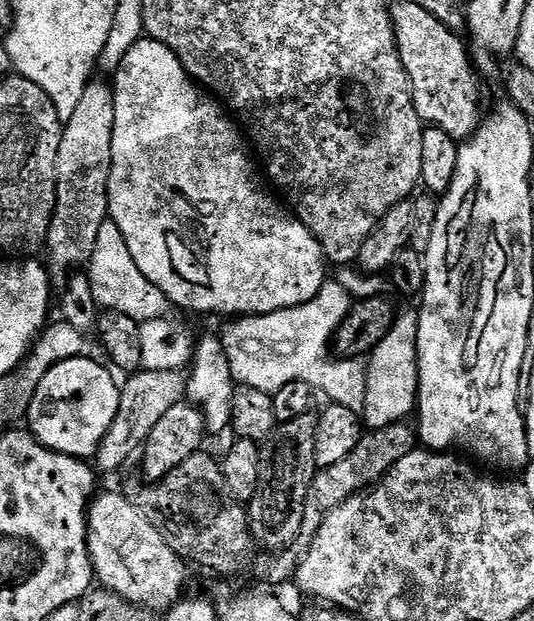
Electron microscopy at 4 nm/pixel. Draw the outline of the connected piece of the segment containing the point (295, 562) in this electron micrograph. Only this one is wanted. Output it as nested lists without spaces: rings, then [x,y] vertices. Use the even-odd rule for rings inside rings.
[[[398,421],[396,425],[390,425],[384,429],[373,429],[364,432],[363,438],[357,443],[357,447],[353,447],[353,451],[349,451],[349,455],[345,455],[345,459],[341,459],[336,463],[334,468],[339,473],[339,489],[335,485],[331,485],[327,489],[327,485],[323,482],[323,477],[316,475],[313,479],[313,483],[309,487],[309,495],[305,499],[305,519],[301,519],[301,531],[297,531],[297,539],[290,547],[286,549],[278,550],[268,561],[260,560],[259,573],[263,576],[264,586],[275,587],[271,585],[283,585],[286,581],[290,582],[295,576],[295,570],[299,567],[299,558],[304,557],[307,554],[307,548],[313,543],[313,539],[317,535],[317,531],[321,527],[323,518],[327,516],[327,512],[330,509],[335,509],[341,500],[341,494],[343,497],[354,497],[355,494],[364,492],[379,484],[379,480],[388,473],[391,468],[395,466],[401,459],[405,459],[405,455],[412,453],[417,447],[417,429],[414,424],[408,423],[407,421]]]

